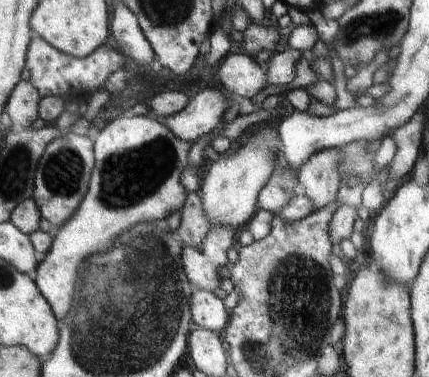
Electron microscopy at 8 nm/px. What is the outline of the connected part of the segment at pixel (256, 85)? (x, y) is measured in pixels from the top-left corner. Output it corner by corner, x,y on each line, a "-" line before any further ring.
228,52
220,65
218,77
228,91
248,99
253,99
269,85
266,71
256,63
255,57
247,54

